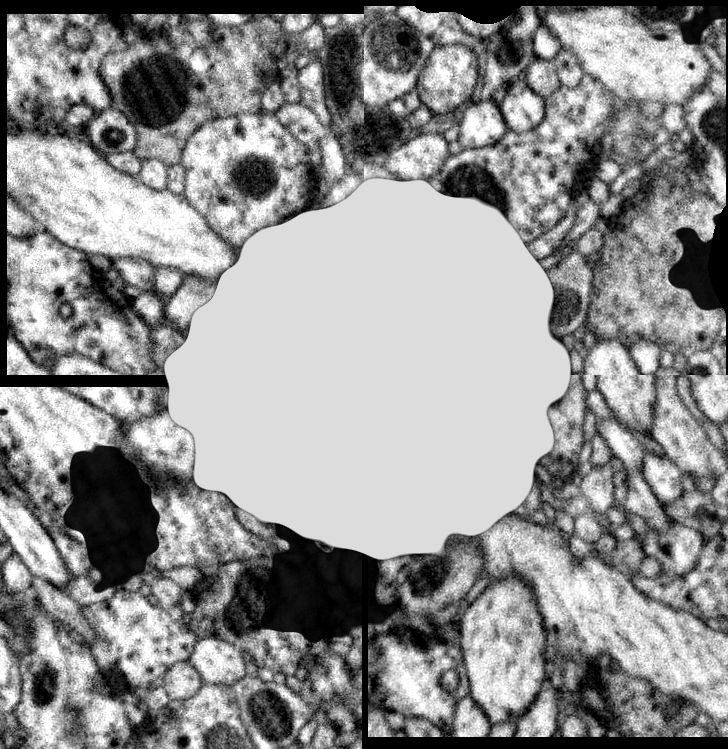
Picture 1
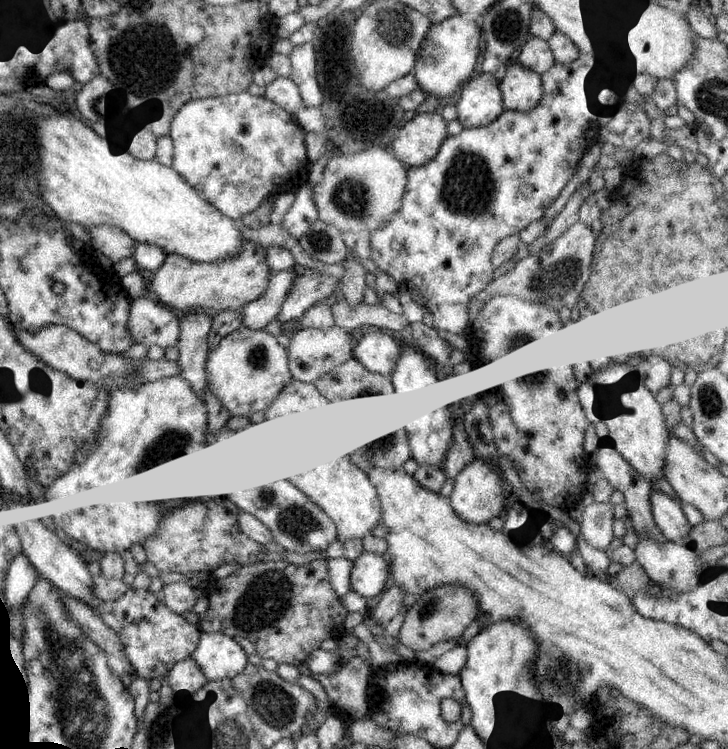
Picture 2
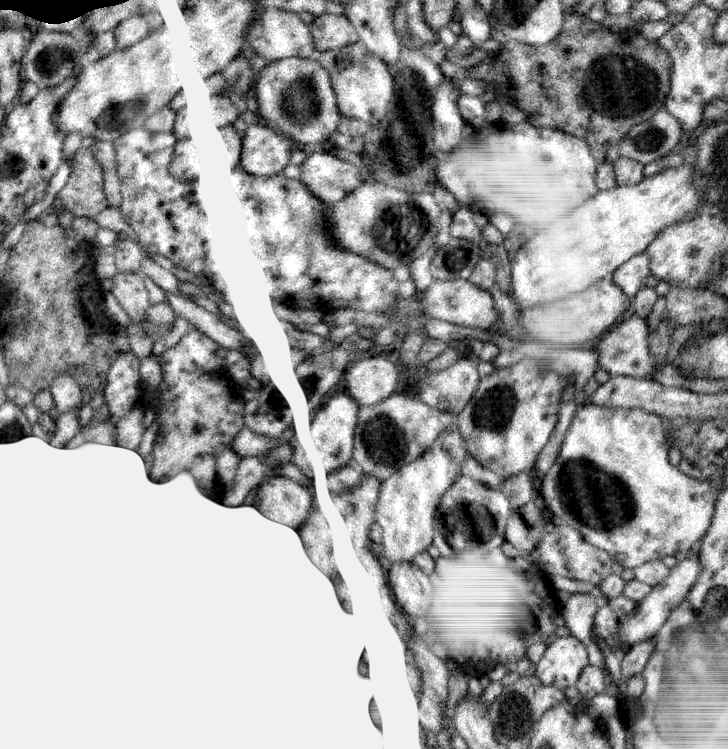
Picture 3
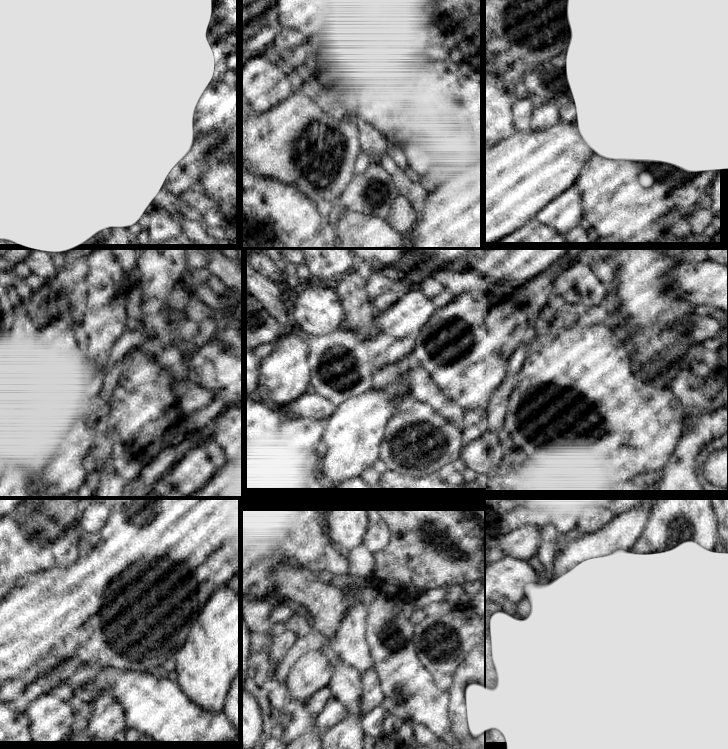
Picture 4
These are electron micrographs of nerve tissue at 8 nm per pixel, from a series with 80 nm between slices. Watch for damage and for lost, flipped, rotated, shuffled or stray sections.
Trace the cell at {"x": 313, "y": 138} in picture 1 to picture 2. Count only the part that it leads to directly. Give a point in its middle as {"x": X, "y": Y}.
{"x": 281, "y": 91}

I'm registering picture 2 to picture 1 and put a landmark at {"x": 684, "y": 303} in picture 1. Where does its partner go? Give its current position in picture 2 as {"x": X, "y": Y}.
{"x": 679, "y": 272}

